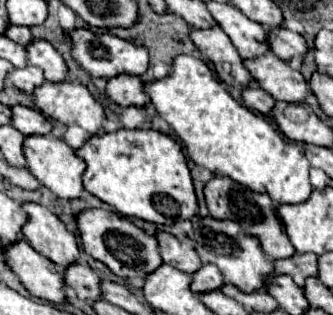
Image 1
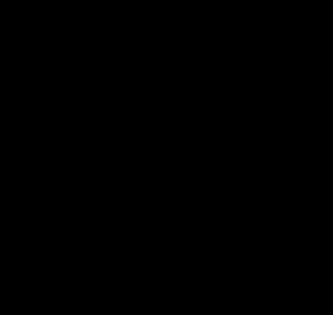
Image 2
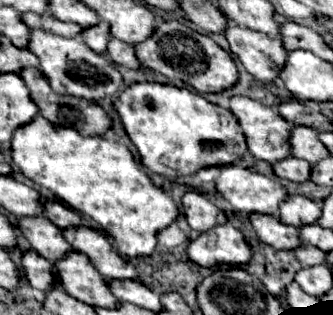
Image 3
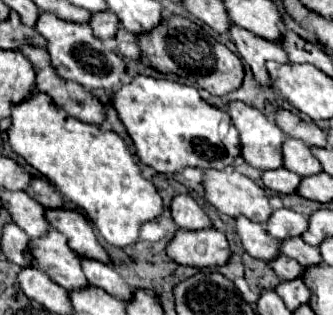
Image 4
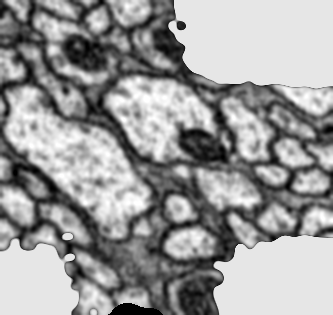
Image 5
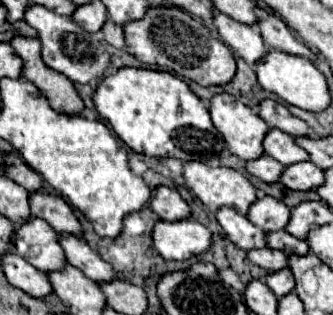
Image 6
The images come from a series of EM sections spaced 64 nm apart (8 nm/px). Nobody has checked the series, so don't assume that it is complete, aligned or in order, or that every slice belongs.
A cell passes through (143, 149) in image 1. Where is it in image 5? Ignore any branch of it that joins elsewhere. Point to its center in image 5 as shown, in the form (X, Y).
(165, 120)

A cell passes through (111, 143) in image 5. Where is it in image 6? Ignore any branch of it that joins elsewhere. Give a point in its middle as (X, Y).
(79, 157)

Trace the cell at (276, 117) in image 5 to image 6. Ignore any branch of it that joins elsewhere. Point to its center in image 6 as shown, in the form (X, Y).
(276, 115)

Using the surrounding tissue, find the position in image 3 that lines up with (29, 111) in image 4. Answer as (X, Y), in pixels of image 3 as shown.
(24, 129)

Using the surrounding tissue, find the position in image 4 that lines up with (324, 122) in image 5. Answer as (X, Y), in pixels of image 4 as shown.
(324, 122)

